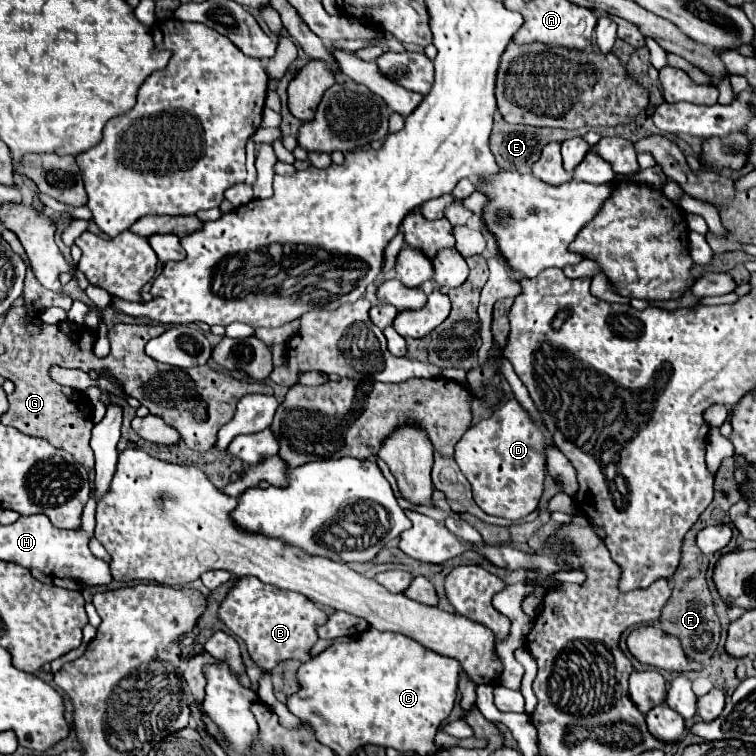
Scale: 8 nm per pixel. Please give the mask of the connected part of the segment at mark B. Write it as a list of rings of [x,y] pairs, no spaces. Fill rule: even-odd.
[[[239,577],[219,605],[217,613],[225,627],[247,643],[251,659],[263,671],[273,669],[279,661],[285,659],[299,659],[301,663],[309,661],[311,647],[319,639],[317,629],[329,619],[329,615],[305,595],[265,585],[257,577]]]

